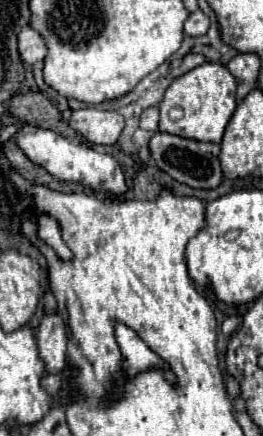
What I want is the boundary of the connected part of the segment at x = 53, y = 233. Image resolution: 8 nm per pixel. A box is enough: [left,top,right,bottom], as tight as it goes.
[35,216,71,260]

